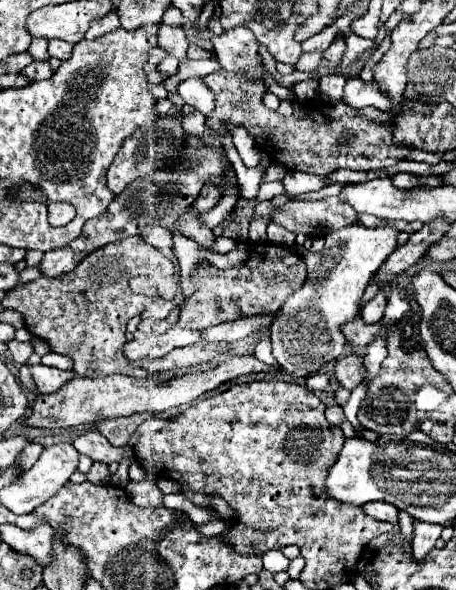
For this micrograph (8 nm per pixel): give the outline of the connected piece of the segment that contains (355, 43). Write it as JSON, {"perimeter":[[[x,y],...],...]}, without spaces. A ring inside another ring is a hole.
{"perimeter":[[[353,33],[346,39],[346,50],[343,55],[343,60],[338,65],[338,68],[345,70],[359,54],[363,53],[364,50],[372,48],[375,44],[373,39],[364,39]]]}

